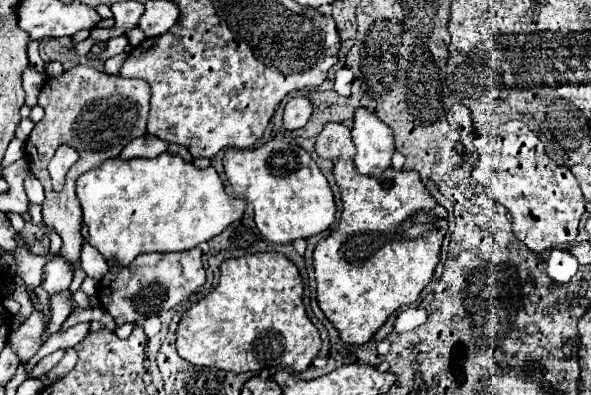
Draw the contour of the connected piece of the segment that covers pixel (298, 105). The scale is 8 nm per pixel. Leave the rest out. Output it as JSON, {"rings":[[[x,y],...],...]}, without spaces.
{"rings":[[[292,97],[284,109],[284,127],[290,131],[300,129],[308,123],[310,115],[312,115],[312,103],[306,97]]]}

